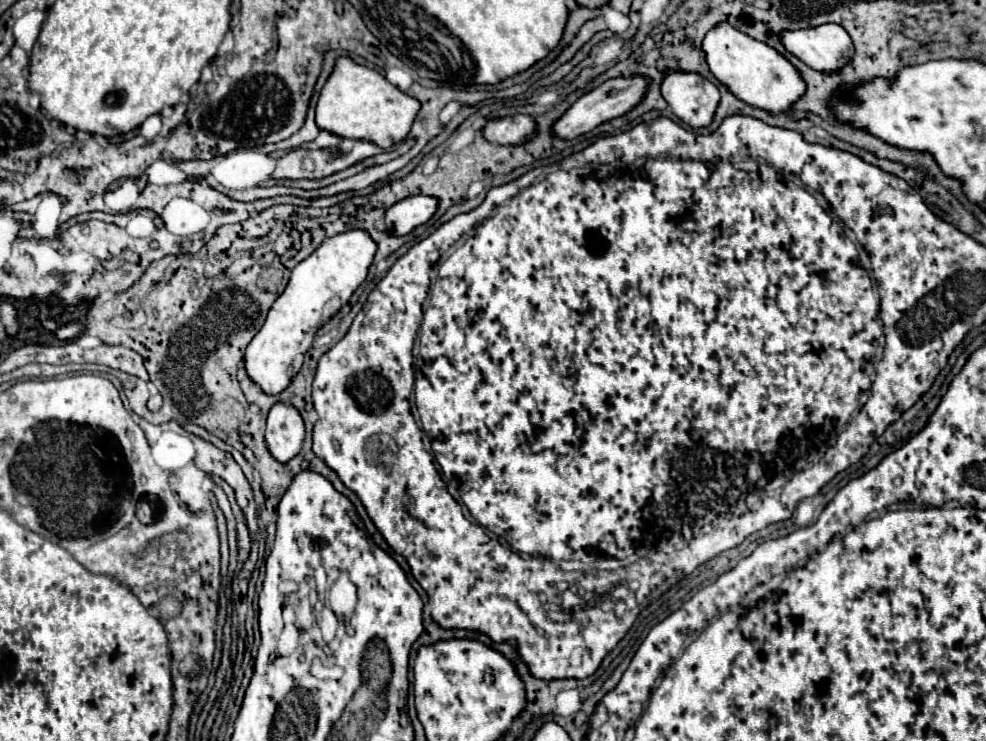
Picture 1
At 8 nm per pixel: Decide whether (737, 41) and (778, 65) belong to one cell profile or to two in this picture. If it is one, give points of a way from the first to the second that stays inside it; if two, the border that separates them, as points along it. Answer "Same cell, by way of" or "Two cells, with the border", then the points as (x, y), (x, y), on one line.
Same cell, by way of (755, 60)

